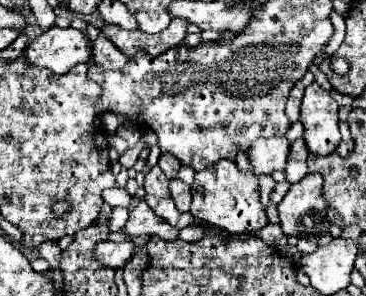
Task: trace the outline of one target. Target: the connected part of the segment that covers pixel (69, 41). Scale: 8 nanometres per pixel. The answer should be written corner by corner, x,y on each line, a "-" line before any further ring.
51,26
39,38
29,42
25,56
35,66
49,68
55,74
65,74
75,64
87,64
91,60
91,48
85,32
71,26

